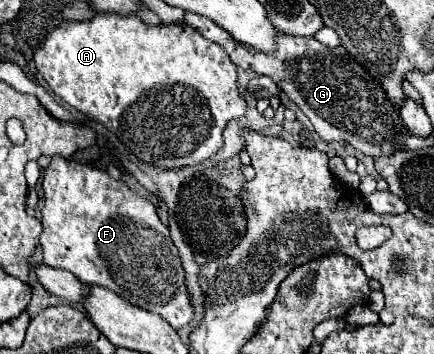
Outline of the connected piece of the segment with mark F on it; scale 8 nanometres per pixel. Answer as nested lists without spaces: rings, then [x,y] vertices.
[[[55,156],[45,168],[43,192],[45,206],[41,210],[41,246],[47,266],[69,270],[81,282],[103,286],[125,298],[129,304],[159,314],[173,328],[181,328],[193,320],[195,310],[185,286],[185,270],[181,266],[179,252],[169,236],[169,228],[159,220],[155,206],[149,200],[129,190],[125,182],[113,180],[105,170],[77,160],[65,160],[61,156]]]

